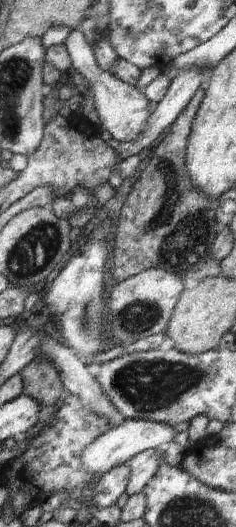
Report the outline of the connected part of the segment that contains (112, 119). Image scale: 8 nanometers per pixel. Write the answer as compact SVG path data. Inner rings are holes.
M71 30L62 45L69 57L71 69L77 74L81 84L89 88L89 94L94 102L95 114L100 122L99 128L107 131L111 135L111 139L115 141L133 141L137 137L137 133L145 127L147 117L149 117L148 102L140 90L120 81L108 71L103 71L97 65L96 57L93 56L87 39L78 30Z

